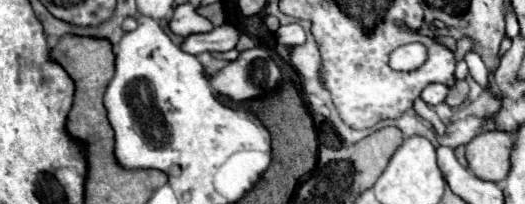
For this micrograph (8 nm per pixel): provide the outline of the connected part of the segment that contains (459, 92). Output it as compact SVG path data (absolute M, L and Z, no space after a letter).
M459 80L459 82L449 90L445 104L451 106L451 108L457 108L457 106L461 106L461 104L467 100L467 94L469 94L469 84L467 84L465 80Z

